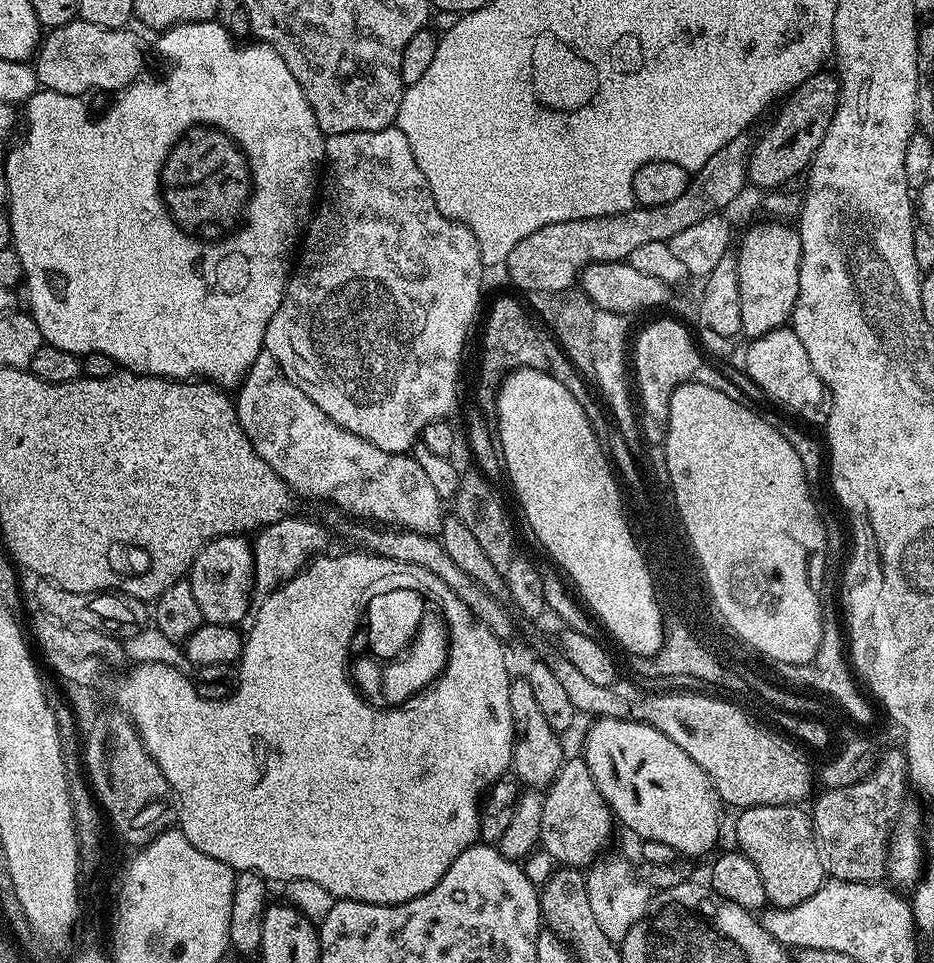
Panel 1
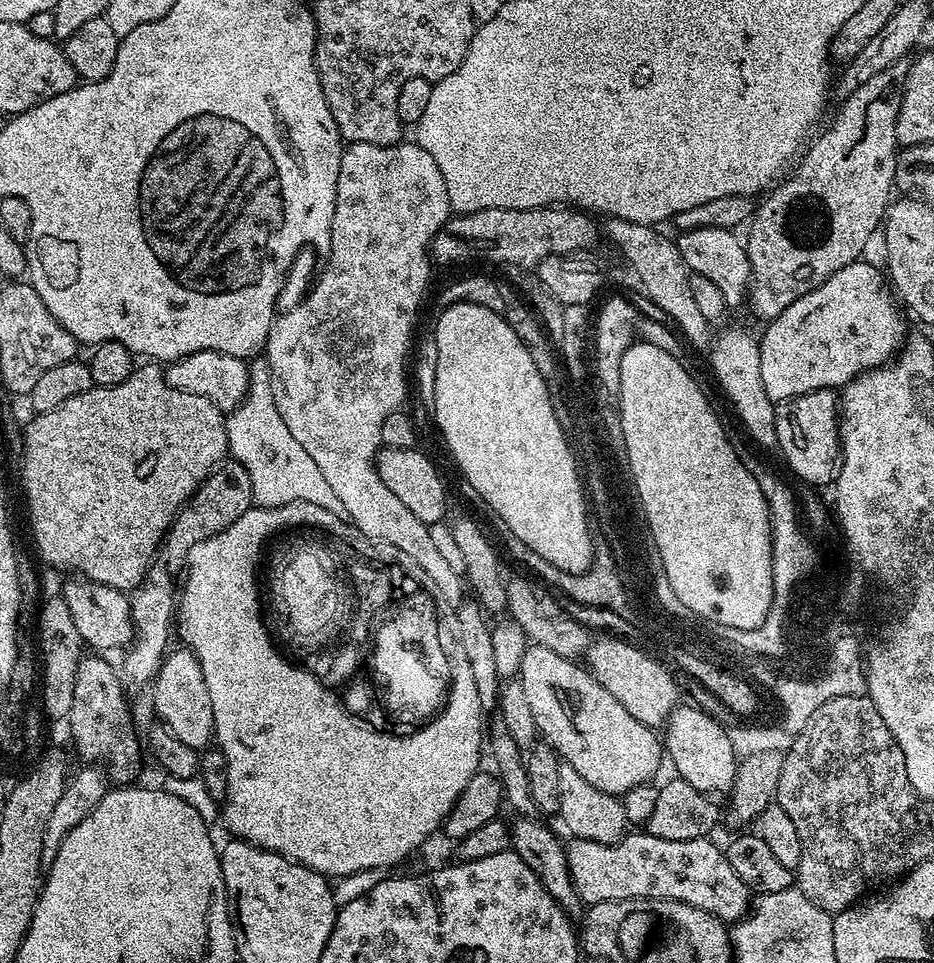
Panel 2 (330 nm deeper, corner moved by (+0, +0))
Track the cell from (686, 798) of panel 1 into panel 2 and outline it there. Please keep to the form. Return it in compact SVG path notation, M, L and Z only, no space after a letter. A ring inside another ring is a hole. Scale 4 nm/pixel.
M529 647L522 658L519 680L526 690L526 702L530 705L530 711L534 713L536 731L553 750L559 753L563 763L574 766L590 786L598 786L606 794L620 798L625 792L629 792L634 786L642 786L653 779L652 775L660 768L660 756L662 760L662 740L653 729L647 728L610 690L606 690L594 679L587 667L580 668L575 659L567 660L554 650Z

